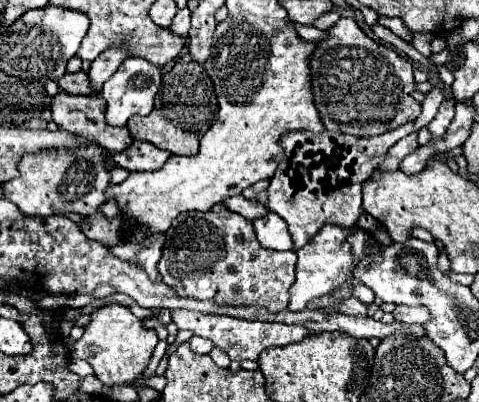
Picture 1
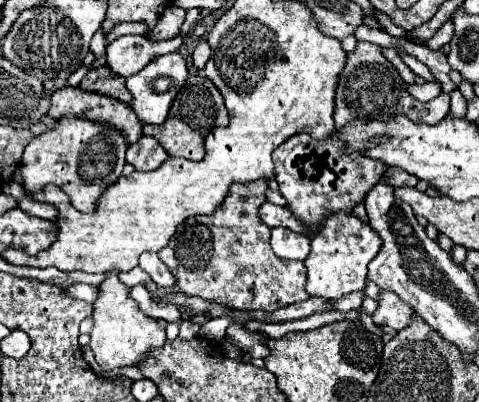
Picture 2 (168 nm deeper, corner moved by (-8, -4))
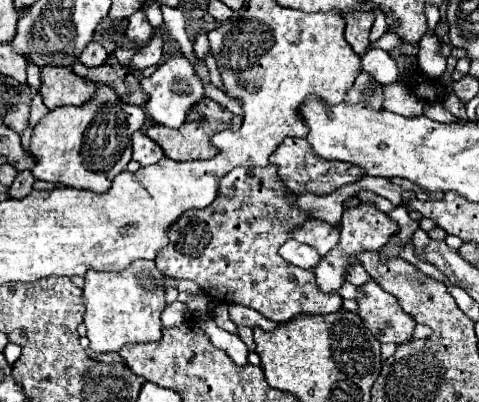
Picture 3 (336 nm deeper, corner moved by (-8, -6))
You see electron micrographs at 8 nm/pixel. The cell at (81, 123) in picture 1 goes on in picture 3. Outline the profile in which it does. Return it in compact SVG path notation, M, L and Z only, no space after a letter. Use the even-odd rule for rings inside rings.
M48 66L40 70L40 78L42 86L38 92L48 110L58 106L80 106L96 92L94 82L76 76L70 68Z

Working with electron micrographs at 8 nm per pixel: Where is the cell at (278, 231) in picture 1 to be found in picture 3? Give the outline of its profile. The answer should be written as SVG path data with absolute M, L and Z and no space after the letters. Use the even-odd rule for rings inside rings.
M288 240L284 248L280 248L280 256L300 268L314 268L320 262L320 254L312 246L304 246L296 240Z

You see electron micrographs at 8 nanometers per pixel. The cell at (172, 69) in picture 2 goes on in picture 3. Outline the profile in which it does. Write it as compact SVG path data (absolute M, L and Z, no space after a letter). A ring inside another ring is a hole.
M170 56L168 62L158 66L158 70L150 78L142 78L140 84L150 94L146 102L146 112L152 116L154 122L168 128L180 128L192 108L200 104L200 100L206 96L204 86L194 72L194 66L184 56Z

